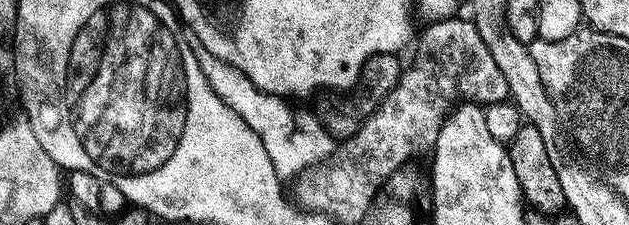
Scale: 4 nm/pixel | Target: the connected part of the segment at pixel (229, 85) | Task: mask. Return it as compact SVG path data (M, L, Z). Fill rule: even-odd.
M197 43L194 51L198 58L198 66L202 74L206 74L206 82L210 82L214 94L218 94L218 98L222 98L222 102L226 102L226 106L230 106L230 110L234 110L234 114L238 114L242 122L246 122L246 126L250 126L250 130L254 130L254 134L262 138L270 154L270 162L274 162L274 170L279 176L284 178L284 156L296 156L292 164L304 164L308 169L328 159L329 156L324 152L324 144L332 140L324 140L328 131L324 129L319 115L313 120L288 120L288 112L293 105L285 97L258 90L258 86L254 86L254 82L250 82L250 78L246 78L242 70L230 66L230 62L222 62L222 58L210 54L206 46ZM292 124L296 124L300 132L292 132ZM316 136L320 136L320 140L316 140ZM288 140L296 140L296 148L284 148Z

